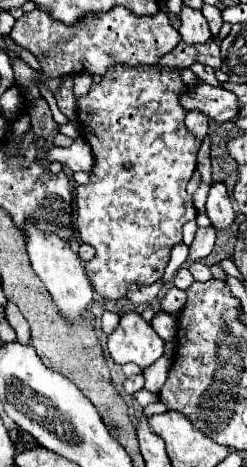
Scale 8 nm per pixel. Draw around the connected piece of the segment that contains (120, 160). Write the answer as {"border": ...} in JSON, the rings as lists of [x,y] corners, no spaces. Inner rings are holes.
{"border":[[[209,40],[203,46],[183,46],[181,42],[153,66],[111,66],[99,82],[93,82],[87,96],[75,96],[79,134],[91,146],[91,154],[95,158],[95,166],[89,172],[89,184],[75,186],[75,228],[81,242],[95,248],[95,256],[85,262],[85,270],[95,292],[107,300],[125,296],[125,288],[131,282],[155,284],[161,280],[173,246],[181,242],[183,224],[197,216],[185,186],[195,172],[201,140],[195,138],[185,126],[187,110],[181,106],[179,98],[187,86],[177,72],[189,68],[193,62],[219,70],[221,58],[217,42]],[[125,164],[131,164],[127,172],[123,172]]]}

